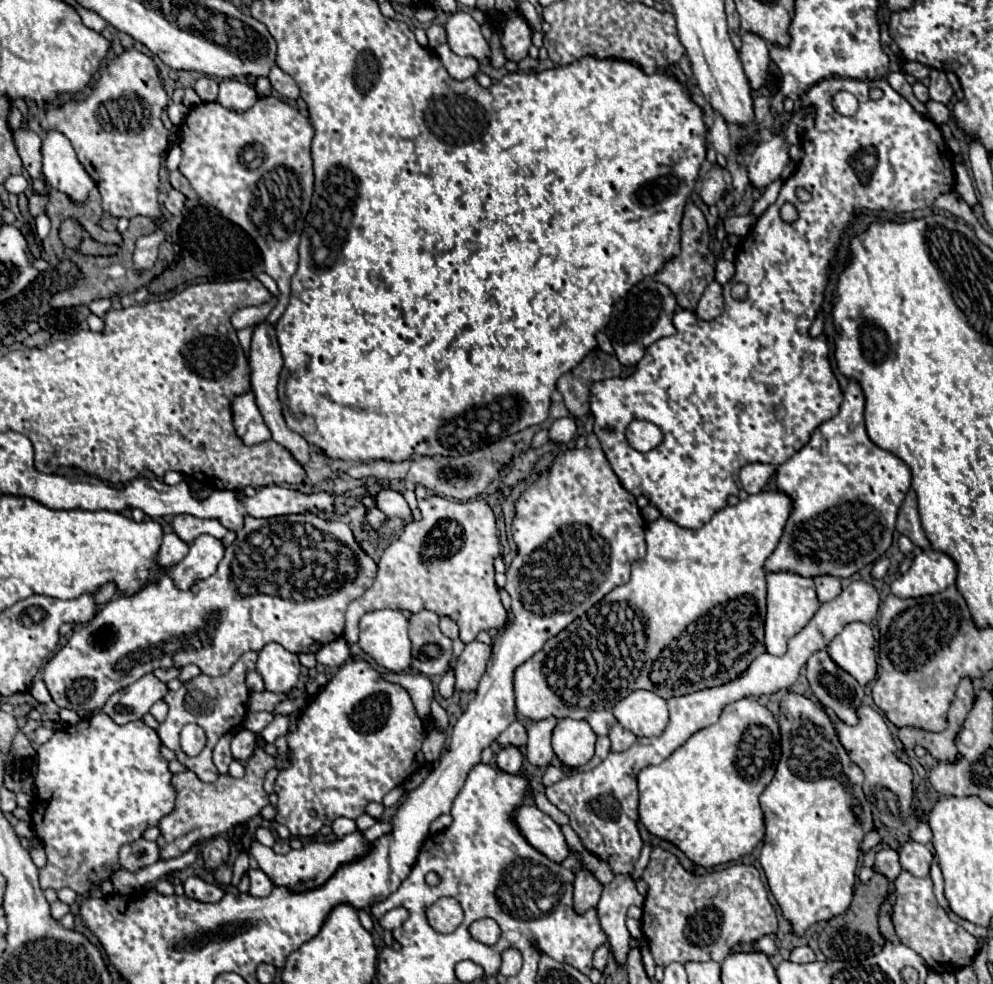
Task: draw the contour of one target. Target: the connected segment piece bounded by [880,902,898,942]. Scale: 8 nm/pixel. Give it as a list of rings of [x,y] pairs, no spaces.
[[[884,902],[882,912],[880,912],[880,932],[882,932],[882,936],[884,936],[886,940],[894,940],[894,942],[898,942],[898,938],[896,938],[896,934],[894,934],[892,920],[890,920],[888,912],[890,912],[890,904],[888,904],[888,902]]]

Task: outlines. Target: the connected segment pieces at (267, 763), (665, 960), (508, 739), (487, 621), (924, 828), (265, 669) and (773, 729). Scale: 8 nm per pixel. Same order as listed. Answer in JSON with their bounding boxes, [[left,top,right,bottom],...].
[[156,748,276,858],[642,846,778,966],[498,720,526,746],[344,496,506,644],[910,820,932,842],[256,642,300,692],[638,698,780,866]]

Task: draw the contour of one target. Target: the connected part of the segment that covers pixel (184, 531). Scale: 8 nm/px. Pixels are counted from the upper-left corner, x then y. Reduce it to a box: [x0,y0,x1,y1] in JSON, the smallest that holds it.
[172,514,224,544]

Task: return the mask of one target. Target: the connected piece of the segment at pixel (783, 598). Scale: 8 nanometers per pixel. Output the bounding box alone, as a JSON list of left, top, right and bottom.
[764,572,820,656]

